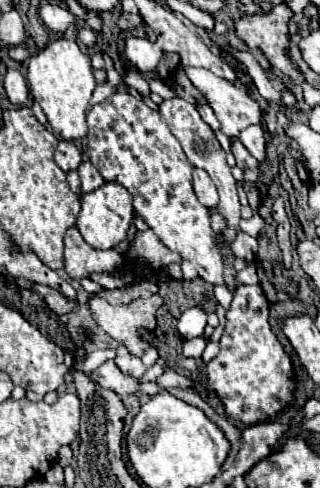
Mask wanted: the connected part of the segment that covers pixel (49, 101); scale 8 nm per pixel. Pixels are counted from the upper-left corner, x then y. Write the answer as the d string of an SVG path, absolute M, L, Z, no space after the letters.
M56 39L50 45L46 45L46 49L32 55L28 61L26 77L30 95L40 103L52 131L66 141L84 139L88 133L86 125L86 113L90 109L88 99L96 87L96 81L90 67L90 57L80 51L76 41Z

